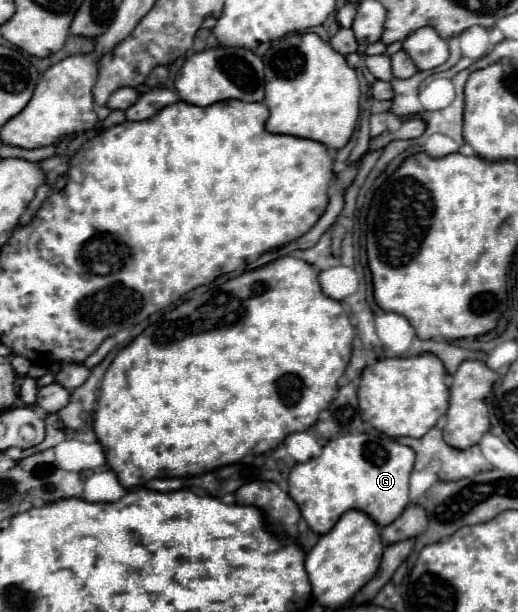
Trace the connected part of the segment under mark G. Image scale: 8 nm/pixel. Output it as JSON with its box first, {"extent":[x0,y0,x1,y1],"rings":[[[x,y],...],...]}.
{"extent":[289,434,415,534],"rings":[[[339,434],[331,438],[321,456],[295,464],[289,474],[289,496],[297,502],[305,522],[317,534],[327,534],[347,510],[367,512],[379,526],[387,526],[409,504],[409,476],[415,452],[381,434]]]}

